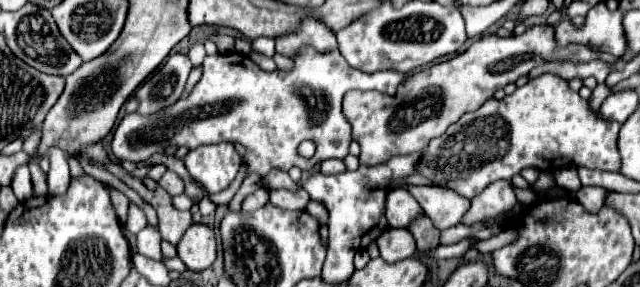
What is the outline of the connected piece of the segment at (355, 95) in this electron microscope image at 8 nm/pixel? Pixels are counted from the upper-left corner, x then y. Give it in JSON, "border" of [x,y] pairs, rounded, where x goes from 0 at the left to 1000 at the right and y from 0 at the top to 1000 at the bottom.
{"border":[[[853,87],[828,94],[809,129],[756,122],[725,185],[634,268],[616,331],[547,317],[538,338],[538,401],[547,415],[550,477],[563,505],[563,575],[584,582],[603,568],[613,540],[641,540],[659,526],[672,484],[688,477],[722,394],[747,380],[763,338],[772,331],[775,310],[784,310],[788,296],[803,289],[809,268],[825,261],[850,213],[897,226],[944,213],[956,240],[969,240],[975,220],[969,199],[919,171],[916,157],[891,150],[888,164],[875,164],[866,94]]]}

